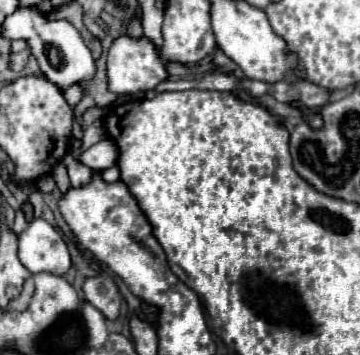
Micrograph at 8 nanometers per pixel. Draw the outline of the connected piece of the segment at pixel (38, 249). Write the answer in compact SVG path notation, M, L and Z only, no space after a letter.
M34 219L20 235L18 257L28 271L64 275L70 267L70 251L56 227L44 219Z

